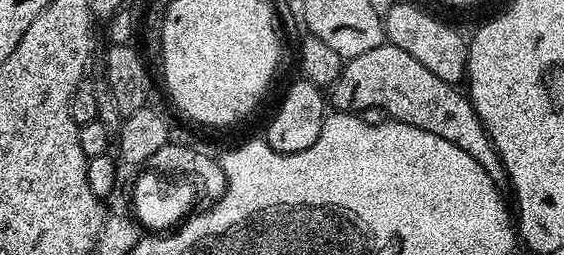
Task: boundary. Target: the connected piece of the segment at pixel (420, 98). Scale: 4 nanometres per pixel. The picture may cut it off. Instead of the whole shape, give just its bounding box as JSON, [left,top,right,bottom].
[328,43,509,191]

